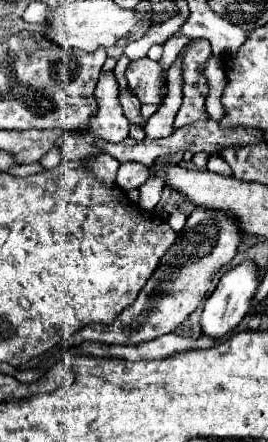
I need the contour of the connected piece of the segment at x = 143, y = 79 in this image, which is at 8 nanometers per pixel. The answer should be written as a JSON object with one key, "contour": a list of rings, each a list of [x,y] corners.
{"contour":[[[140,58],[130,62],[126,70],[126,80],[130,92],[142,102],[142,104],[156,104],[160,102],[160,86],[162,86],[162,68],[160,62],[154,62],[150,58]]]}

